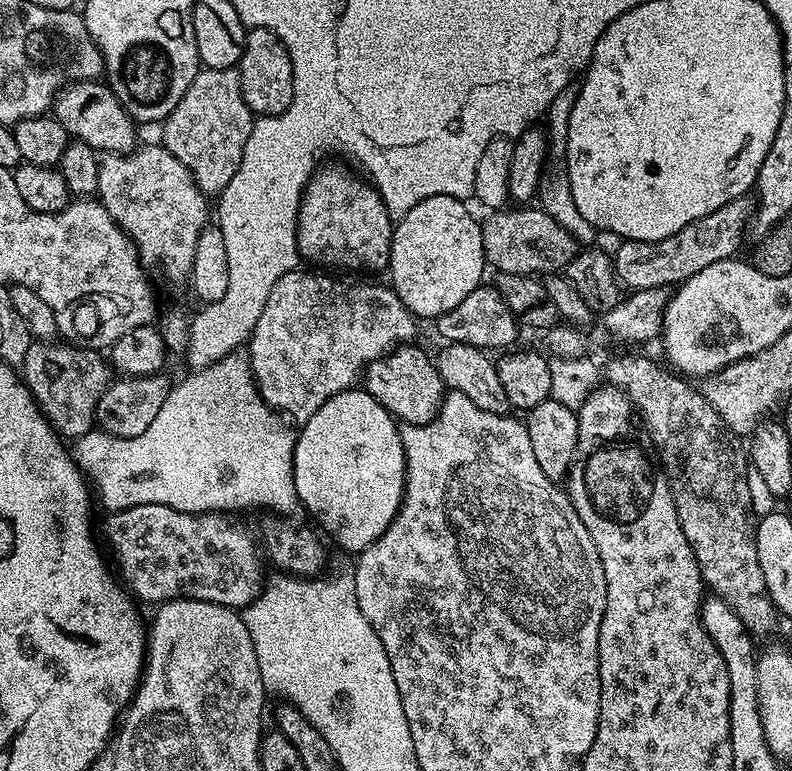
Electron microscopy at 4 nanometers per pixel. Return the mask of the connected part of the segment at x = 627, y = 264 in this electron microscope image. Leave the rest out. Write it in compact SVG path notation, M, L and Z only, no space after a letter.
M742 195L726 202L726 206L718 206L714 214L706 214L706 218L690 222L690 226L682 226L682 230L678 230L678 234L670 234L670 238L655 242L620 240L614 251L617 281L632 292L679 286L686 278L698 274L698 270L706 270L706 266L714 266L714 262L733 259L739 253L736 251L740 248L744 227L750 224L753 216L753 201Z

